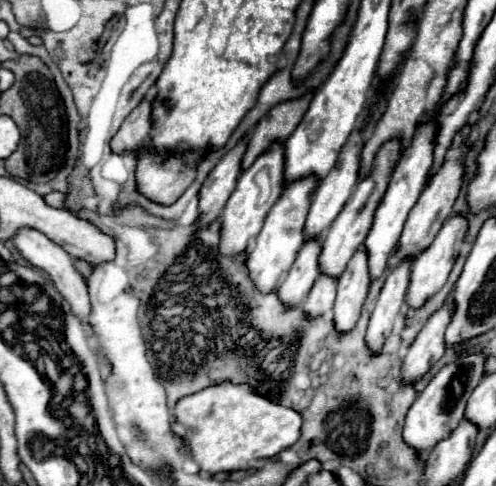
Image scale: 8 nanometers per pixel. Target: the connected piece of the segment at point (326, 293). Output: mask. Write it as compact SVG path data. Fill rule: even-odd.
M319 275L309 297L301 305L305 319L317 319L317 317L325 315L327 311L331 311L333 301L335 301L335 293L337 293L337 281L327 275Z

